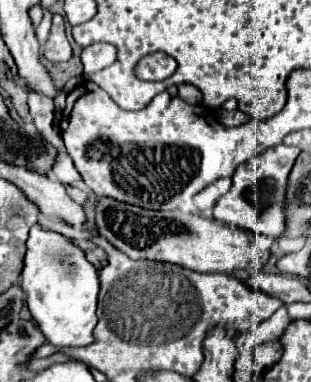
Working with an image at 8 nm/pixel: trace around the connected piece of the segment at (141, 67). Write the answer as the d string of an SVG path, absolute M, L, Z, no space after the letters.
M152 53L142 57L142 61L138 61L135 67L135 74L144 81L160 81L170 77L170 73L174 73L176 61L166 55L166 53Z

